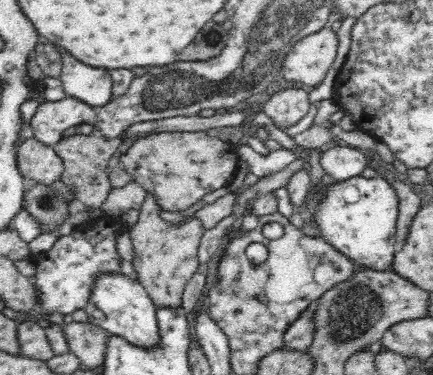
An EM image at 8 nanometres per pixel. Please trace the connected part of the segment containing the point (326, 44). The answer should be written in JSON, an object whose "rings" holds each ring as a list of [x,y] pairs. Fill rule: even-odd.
{"rings":[[[322,28],[292,47],[283,61],[282,77],[286,81],[318,86],[338,55],[338,35],[332,28]]]}

